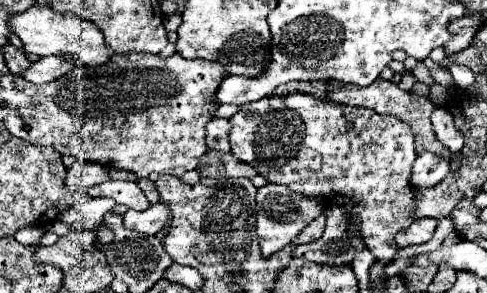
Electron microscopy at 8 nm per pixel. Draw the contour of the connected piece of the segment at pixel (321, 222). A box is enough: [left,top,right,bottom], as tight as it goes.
[295,214,325,244]

